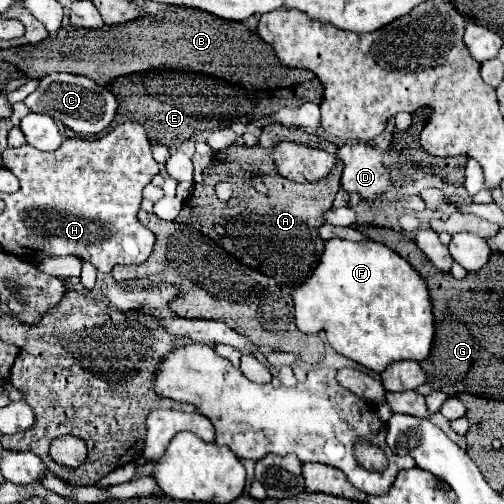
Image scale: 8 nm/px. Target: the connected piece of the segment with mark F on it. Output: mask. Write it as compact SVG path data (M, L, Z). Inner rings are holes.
M326 240L316 270L300 286L292 288L292 298L298 330L318 334L324 329L328 344L338 354L368 370L382 372L396 360L420 362L430 354L434 316L426 282L402 256L384 248L384 244L372 240Z

